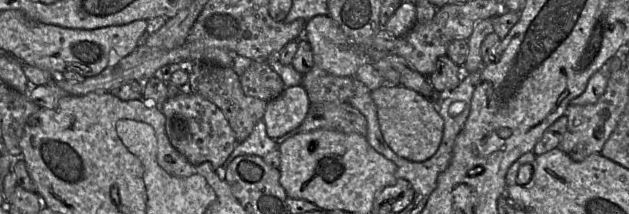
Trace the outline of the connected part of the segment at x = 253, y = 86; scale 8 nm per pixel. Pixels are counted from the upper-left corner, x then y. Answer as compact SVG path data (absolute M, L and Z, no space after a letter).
M253 60L239 79L246 95L265 101L276 98L286 88L267 60Z

